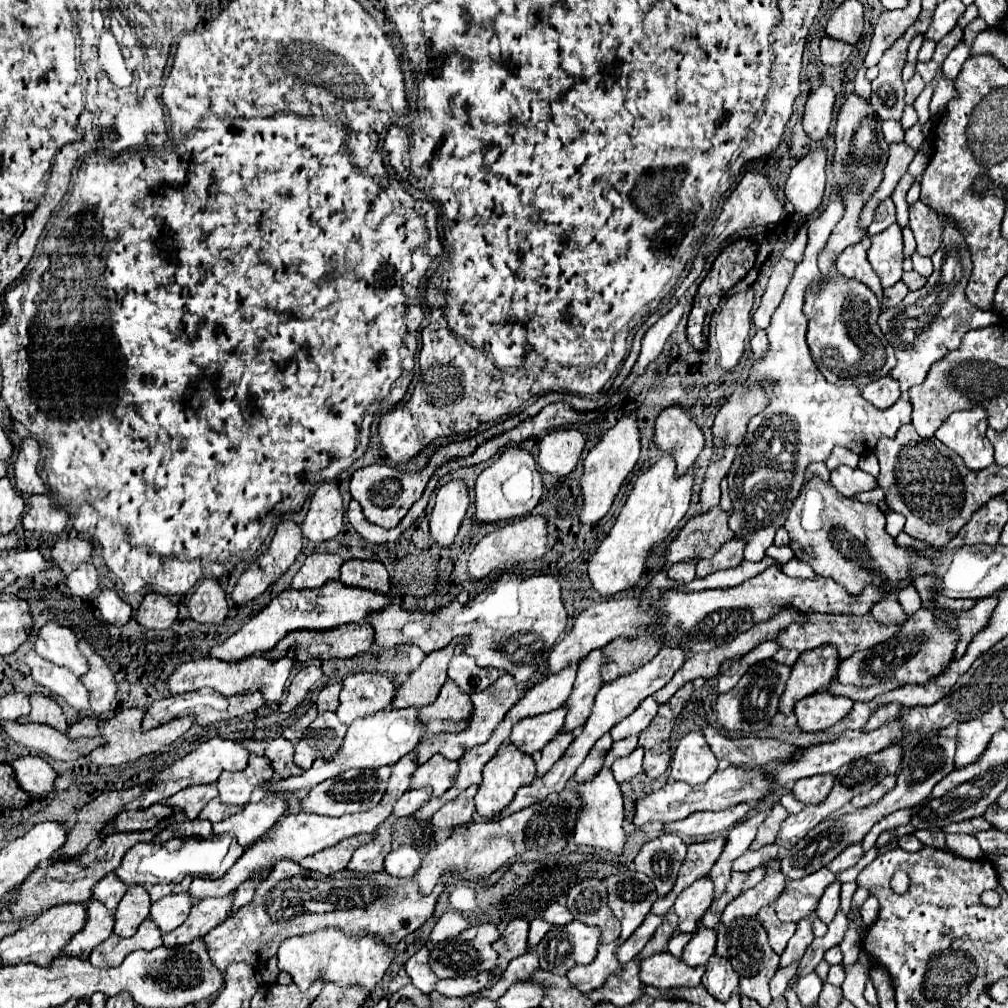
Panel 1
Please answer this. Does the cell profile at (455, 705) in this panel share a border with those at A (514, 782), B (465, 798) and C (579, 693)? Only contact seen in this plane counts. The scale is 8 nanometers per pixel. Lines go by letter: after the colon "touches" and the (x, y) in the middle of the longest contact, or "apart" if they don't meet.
A: apart
B: apart
C: apart

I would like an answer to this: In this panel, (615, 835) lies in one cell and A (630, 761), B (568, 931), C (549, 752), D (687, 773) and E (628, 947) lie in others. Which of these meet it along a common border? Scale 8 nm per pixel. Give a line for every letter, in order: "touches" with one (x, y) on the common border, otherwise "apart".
A: touches (614, 777)
B: apart
C: apart
D: apart
E: apart

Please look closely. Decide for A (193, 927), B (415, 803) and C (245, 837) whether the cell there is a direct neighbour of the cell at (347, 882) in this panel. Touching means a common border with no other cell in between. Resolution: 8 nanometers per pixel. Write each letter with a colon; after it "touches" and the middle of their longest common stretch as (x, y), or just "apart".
A: touches (215, 926)
B: apart
C: apart

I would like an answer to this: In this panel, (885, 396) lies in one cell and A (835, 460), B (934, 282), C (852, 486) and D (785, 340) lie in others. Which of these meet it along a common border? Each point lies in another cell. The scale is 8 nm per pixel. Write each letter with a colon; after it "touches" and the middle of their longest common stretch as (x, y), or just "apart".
A: apart
B: touches (898, 384)
C: apart
D: touches (873, 404)

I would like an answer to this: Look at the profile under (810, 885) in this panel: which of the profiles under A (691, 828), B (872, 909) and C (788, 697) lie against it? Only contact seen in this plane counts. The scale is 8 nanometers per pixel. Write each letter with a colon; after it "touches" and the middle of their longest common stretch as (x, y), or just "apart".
A: apart
B: apart
C: apart

